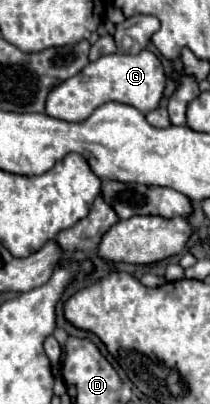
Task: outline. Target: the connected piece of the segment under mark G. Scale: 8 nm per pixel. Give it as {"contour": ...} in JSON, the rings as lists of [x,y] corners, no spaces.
{"contour":[[[141,50],[139,54],[109,54],[85,66],[77,76],[65,80],[57,88],[53,88],[47,96],[45,112],[53,118],[61,118],[67,122],[83,122],[89,114],[105,104],[105,102],[121,102],[137,108],[147,114],[159,106],[163,90],[167,86],[167,78],[159,58],[151,50]]]}

